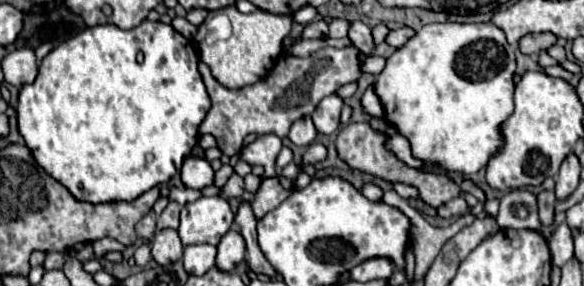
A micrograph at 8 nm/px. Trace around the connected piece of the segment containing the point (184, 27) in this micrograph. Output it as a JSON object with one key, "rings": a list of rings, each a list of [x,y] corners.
{"rings":[[[178,16],[172,20],[172,26],[174,26],[182,36],[186,36],[186,38],[194,38],[194,36],[196,36],[196,30],[198,30],[198,28],[192,26],[186,18],[178,18]]]}

